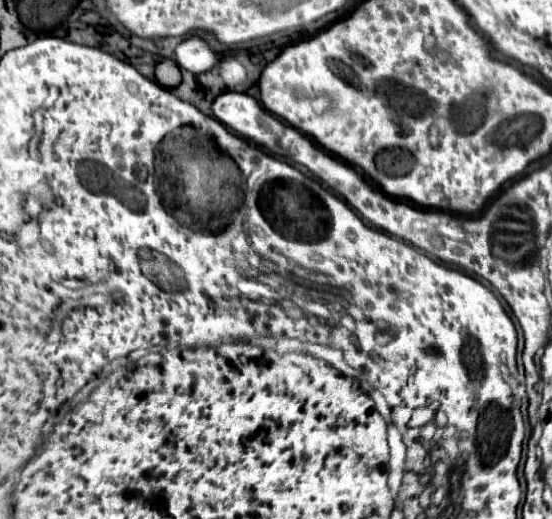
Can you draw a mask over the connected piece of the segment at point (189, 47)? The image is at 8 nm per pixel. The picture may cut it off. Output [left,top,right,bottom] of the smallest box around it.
[174,37,218,75]

